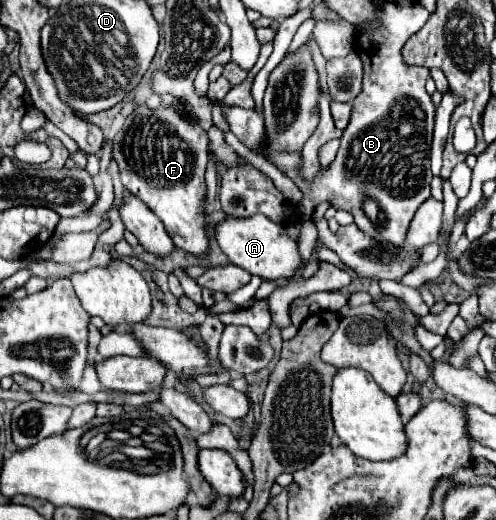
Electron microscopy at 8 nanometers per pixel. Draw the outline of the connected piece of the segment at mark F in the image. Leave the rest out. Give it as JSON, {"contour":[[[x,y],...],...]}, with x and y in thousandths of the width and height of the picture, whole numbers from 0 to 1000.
{"contour":[[[282,204],[254,227],[242,254],[226,265],[226,304],[242,323],[250,362],[278,377],[286,388],[294,388],[294,396],[331,427],[335,446],[343,450],[351,469],[395,492],[415,488],[419,458],[411,446],[407,385],[415,373],[411,331],[419,315],[419,262],[407,242],[395,238],[383,223],[351,215],[347,208],[302,212],[294,204]]]}

